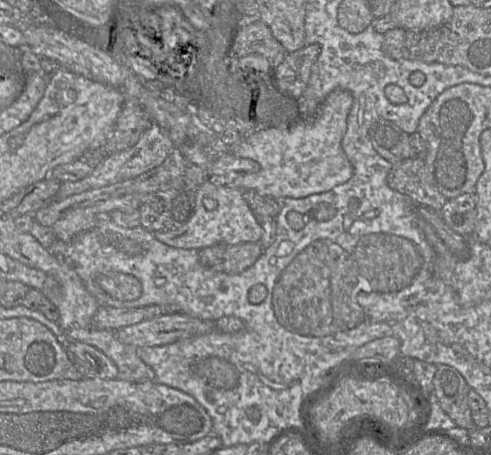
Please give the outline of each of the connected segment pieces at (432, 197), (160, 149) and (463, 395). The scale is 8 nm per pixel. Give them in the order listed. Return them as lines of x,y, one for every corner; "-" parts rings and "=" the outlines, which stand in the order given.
410,158
393,164
387,178
390,188
413,201
441,211
448,199
431,183
423,158
=
152,123
141,135
138,142
126,150
104,157
100,162
94,163
93,172
79,181
61,182
53,201
60,201
69,196
80,194
82,192
103,188
109,185
120,183
126,180
134,179
161,165
166,157
173,151
174,144
168,135
155,123
=
437,365
433,378
434,394
455,425
464,429
475,427
468,405
470,387
464,377
453,367

